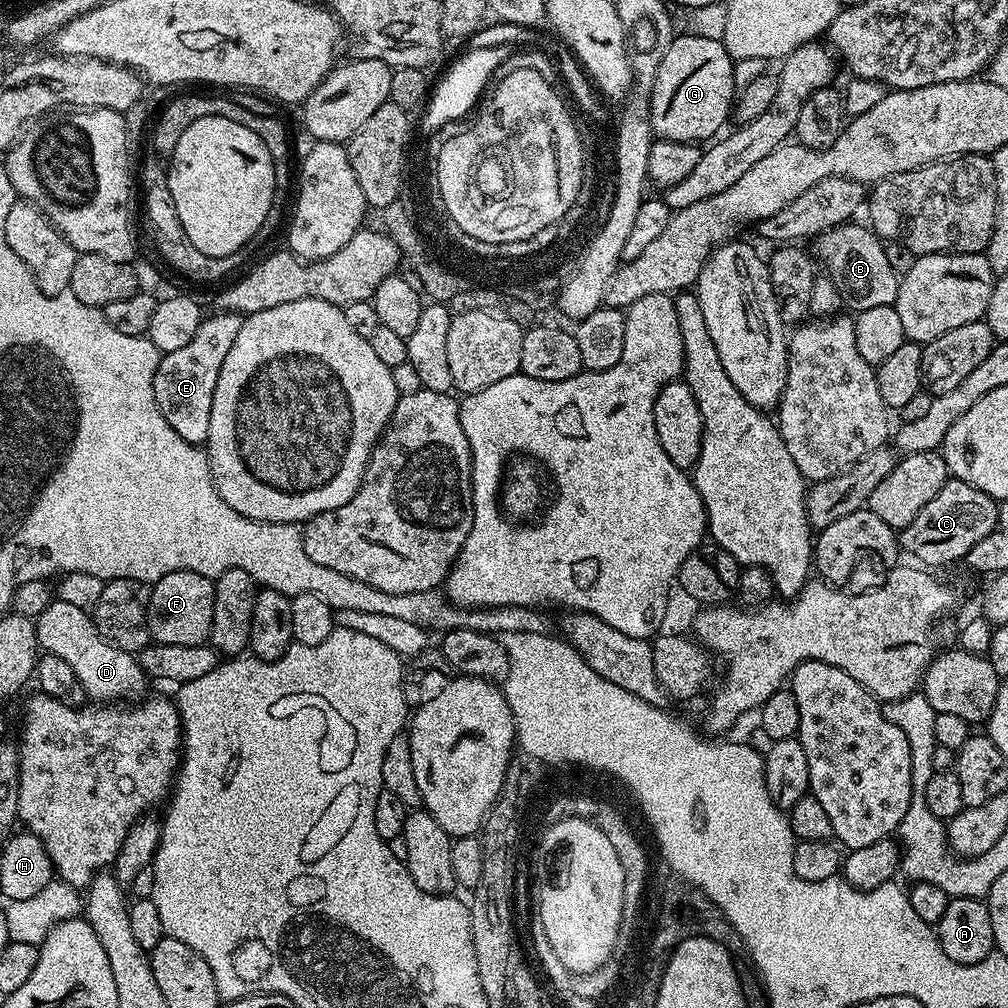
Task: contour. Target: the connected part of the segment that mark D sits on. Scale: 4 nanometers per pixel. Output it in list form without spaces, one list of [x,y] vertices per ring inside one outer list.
[[[53,599],[34,618],[36,625],[36,643],[44,652],[58,654],[74,670],[76,682],[85,688],[85,694],[96,702],[124,702],[128,696],[139,697],[146,683],[146,675],[137,657],[114,646],[102,634],[98,634],[91,615],[78,606],[69,606],[67,602]]]

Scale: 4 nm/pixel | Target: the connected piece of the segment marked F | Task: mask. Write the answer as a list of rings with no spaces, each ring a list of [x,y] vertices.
[[[171,572],[151,585],[148,593],[148,634],[157,644],[200,646],[212,635],[215,583],[193,572]]]

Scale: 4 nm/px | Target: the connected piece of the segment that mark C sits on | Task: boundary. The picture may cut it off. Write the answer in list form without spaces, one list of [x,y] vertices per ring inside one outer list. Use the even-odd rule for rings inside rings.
[[[950,478],[922,506],[918,518],[910,522],[899,533],[898,539],[905,553],[913,552],[920,556],[925,552],[936,564],[952,564],[955,560],[963,561],[968,555],[970,546],[974,546],[986,534],[997,531],[998,510],[1000,505],[990,494],[970,486],[966,482]]]

